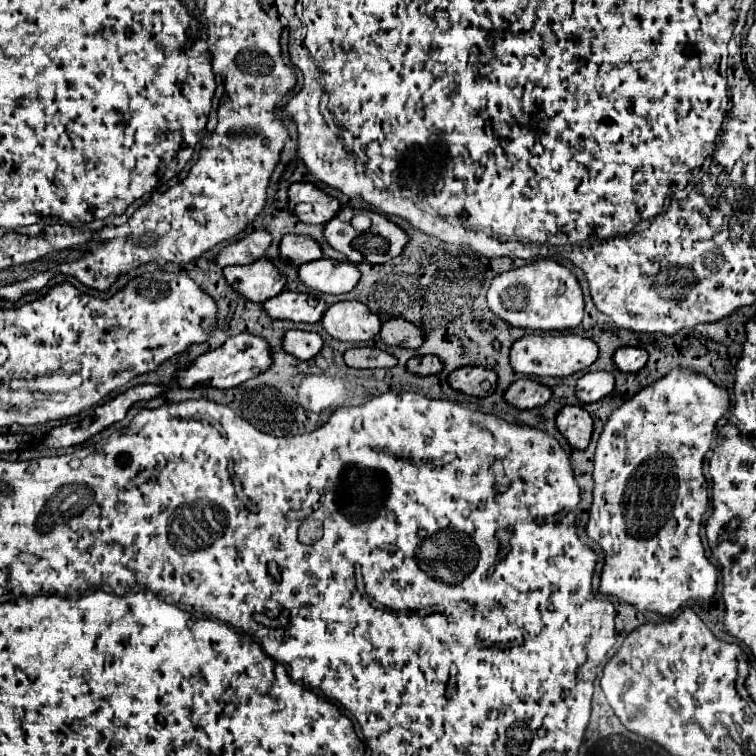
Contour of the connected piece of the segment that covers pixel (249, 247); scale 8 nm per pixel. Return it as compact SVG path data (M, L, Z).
M253 231L239 241L229 243L217 255L217 265L223 269L227 265L247 265L263 257L265 249L271 245L271 233Z

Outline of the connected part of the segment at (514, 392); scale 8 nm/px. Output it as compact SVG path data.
M517 379L503 395L503 399L517 409L535 409L551 399L551 389L531 379Z

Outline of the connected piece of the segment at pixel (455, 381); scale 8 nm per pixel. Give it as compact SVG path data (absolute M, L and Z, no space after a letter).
M459 367L449 377L451 389L471 397L489 397L497 387L497 375L485 367Z

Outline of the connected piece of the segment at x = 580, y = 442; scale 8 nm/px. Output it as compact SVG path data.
M563 407L557 413L557 429L573 449L585 449L591 441L593 419L583 407Z

